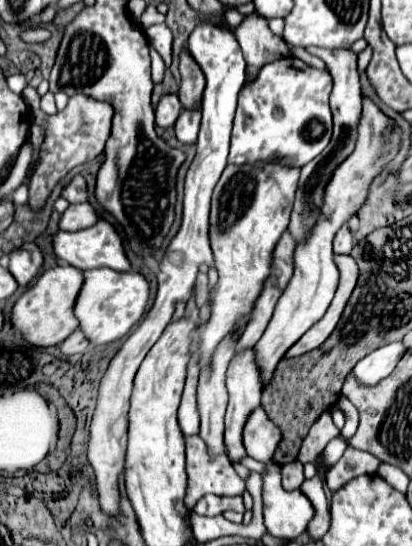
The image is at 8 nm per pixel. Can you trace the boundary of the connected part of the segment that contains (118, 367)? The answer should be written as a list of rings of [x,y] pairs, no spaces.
[[[214,23],[198,25],[190,39],[188,39],[188,53],[192,59],[200,65],[202,73],[206,75],[206,86],[202,96],[202,118],[200,124],[200,135],[196,141],[196,157],[188,167],[186,179],[184,179],[184,199],[182,199],[182,223],[168,245],[164,259],[160,261],[158,271],[158,293],[152,309],[146,313],[146,319],[138,323],[138,327],[132,331],[132,335],[126,339],[126,343],[120,347],[120,351],[114,355],[106,375],[100,383],[100,395],[96,413],[92,417],[90,425],[90,445],[88,445],[88,461],[94,467],[98,491],[100,491],[100,505],[106,513],[114,515],[118,511],[118,475],[124,467],[124,453],[126,453],[126,433],[128,433],[128,401],[132,391],[134,375],[150,351],[150,347],[158,341],[166,325],[170,323],[170,317],[174,313],[174,307],[178,301],[186,301],[190,297],[192,285],[198,275],[200,263],[206,261],[206,265],[212,265],[212,251],[208,241],[208,211],[210,211],[210,195],[214,189],[214,183],[218,183],[228,157],[230,147],[230,131],[232,131],[232,119],[236,111],[236,99],[238,91],[244,83],[244,57],[238,47],[238,41],[234,35]]]

